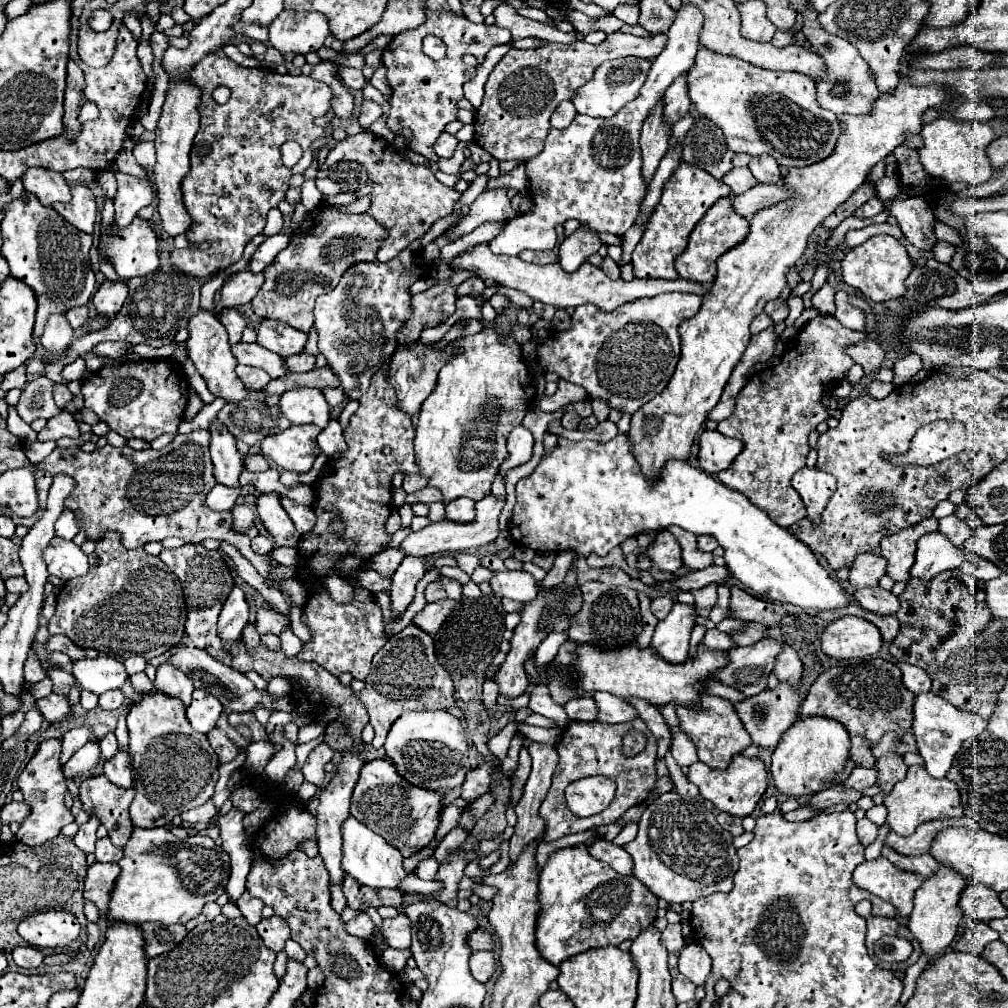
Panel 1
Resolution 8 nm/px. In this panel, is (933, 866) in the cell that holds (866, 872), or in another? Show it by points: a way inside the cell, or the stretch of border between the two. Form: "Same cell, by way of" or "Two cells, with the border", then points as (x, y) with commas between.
Two cells, with the border (882, 856), (886, 857), (893, 865), (895, 865), (895, 867), (897, 867), (897, 869), (909, 873), (916, 873), (922, 875), (926, 880)

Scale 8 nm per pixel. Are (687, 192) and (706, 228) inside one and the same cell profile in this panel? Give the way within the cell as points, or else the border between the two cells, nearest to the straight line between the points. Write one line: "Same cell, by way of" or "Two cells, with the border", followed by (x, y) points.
Two cells, with the border (678, 278), (674, 262), (687, 248), (690, 234), (693, 232), (695, 225), (699, 223), (705, 216), (705, 213), (719, 199), (730, 197)

